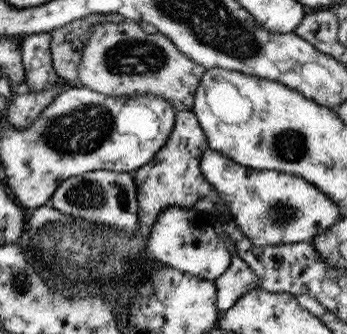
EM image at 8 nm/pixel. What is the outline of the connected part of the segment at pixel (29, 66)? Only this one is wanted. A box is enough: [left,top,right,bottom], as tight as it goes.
[19,33,60,92]

